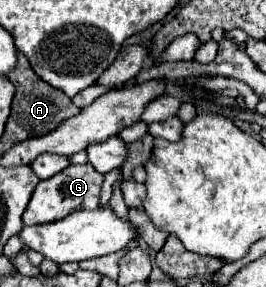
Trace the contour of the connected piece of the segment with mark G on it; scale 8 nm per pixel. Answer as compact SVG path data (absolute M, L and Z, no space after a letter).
M67 166L65 170L61 170L59 174L41 180L39 186L33 190L33 196L29 200L29 206L23 214L23 224L25 226L33 226L33 224L47 224L47 222L57 222L61 218L65 218L67 214L87 208L93 210L99 206L99 192L101 192L101 182L103 182L103 174L95 172L93 166Z

